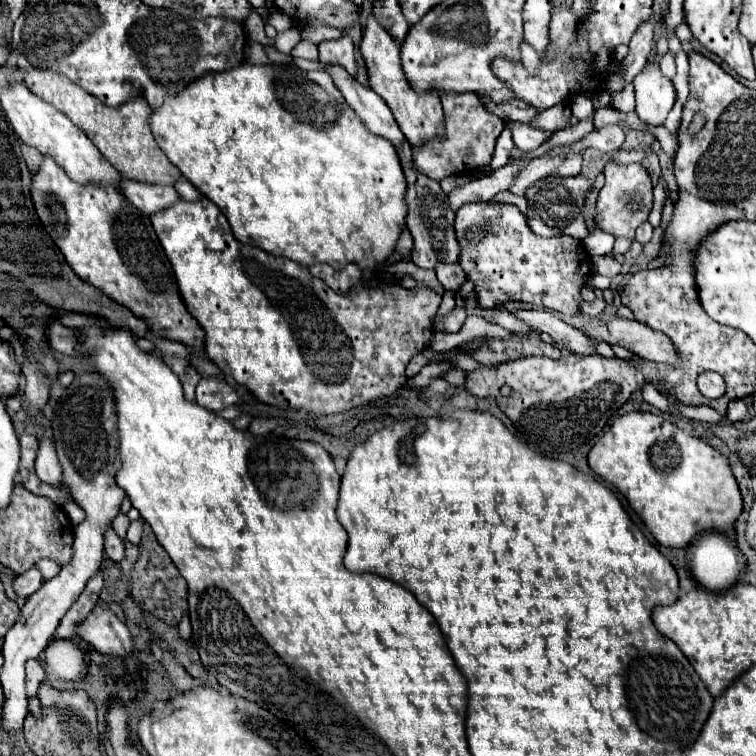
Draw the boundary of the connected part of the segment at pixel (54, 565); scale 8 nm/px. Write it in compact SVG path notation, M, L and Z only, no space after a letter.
M40 560L36 566L40 568L40 572L42 572L44 580L54 578L54 576L60 572L60 568L62 568L62 566L60 566L58 562L54 562L54 560Z

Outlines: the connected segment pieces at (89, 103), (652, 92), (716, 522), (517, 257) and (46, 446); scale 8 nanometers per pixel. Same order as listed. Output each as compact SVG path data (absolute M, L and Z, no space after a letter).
M28 68L24 84L36 96L60 108L60 112L64 112L72 120L72 124L76 124L82 132L86 132L86 136L100 150L100 154L108 158L110 164L116 170L120 170L120 174L138 182L146 182L146 184L170 184L170 186L178 178L182 178L178 168L174 168L170 160L166 158L166 154L158 148L150 132L148 118L152 108L148 106L144 98L132 98L124 102L124 106L110 108L104 102L100 102L96 96L88 94L78 84L72 84L72 80L68 80L64 74L42 70L42 68Z
M652 58L648 60L648 64L642 68L640 74L634 76L632 80L634 84L634 94L636 94L636 114L640 116L640 120L644 120L646 124L652 124L652 126L660 126L668 112L672 110L674 102L676 102L676 88L672 84L670 78L666 78L658 66L658 62L654 62Z
M628 412L628 414L620 416L620 418L616 418L614 424L610 426L610 430L608 430L606 434L602 434L602 436L598 438L598 442L590 448L590 452L588 452L588 464L590 464L590 468L592 468L598 476L602 476L606 482L614 484L614 486L624 494L624 498L630 502L632 510L644 520L646 528L648 528L650 534L656 538L656 542L662 544L662 546L666 546L666 548L684 548L684 546L690 544L690 540L692 540L696 534L700 534L700 532L704 532L704 530L718 530L718 532L730 530L730 528L734 526L736 518L740 516L742 506L744 506L744 504L742 504L740 490L738 490L738 484L736 484L736 478L734 478L732 470L730 470L728 460L726 460L718 450L714 450L710 444L706 444L704 440L694 438L694 436L688 436L686 432L682 432L680 428L676 428L672 422L664 420L664 418L658 416L658 414L650 414L650 412Z
M502 202L464 204L456 212L454 230L460 246L460 266L474 282L480 306L494 308L506 300L522 300L562 314L578 312L580 288L592 268L580 240L536 236L520 210Z
M40 438L40 450L38 450L38 458L36 458L36 474L44 482L62 484L62 468L58 464L54 442L50 438Z

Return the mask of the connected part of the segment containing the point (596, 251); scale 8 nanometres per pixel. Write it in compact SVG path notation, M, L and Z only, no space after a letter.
M592 230L584 240L584 246L590 256L604 256L610 254L614 248L614 236L602 230Z

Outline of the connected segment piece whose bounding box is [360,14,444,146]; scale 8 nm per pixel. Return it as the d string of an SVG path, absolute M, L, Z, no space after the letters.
M372 14L368 16L368 24L364 30L362 42L360 42L360 52L362 52L366 68L368 68L370 88L388 104L400 130L404 132L404 136L408 138L410 144L420 146L422 142L444 134L444 116L442 116L442 106L440 106L440 94L432 92L432 90L416 92L410 86L408 78L404 76L402 64L400 64L400 46L392 40L392 36L388 36L388 32L384 28L380 28L380 24L376 22L376 18Z

